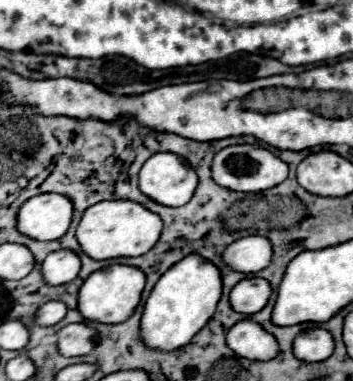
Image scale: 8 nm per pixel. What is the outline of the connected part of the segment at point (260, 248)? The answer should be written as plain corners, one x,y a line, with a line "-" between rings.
249,234
227,246
223,260
237,272
259,272
269,266
273,256
273,246
265,236

